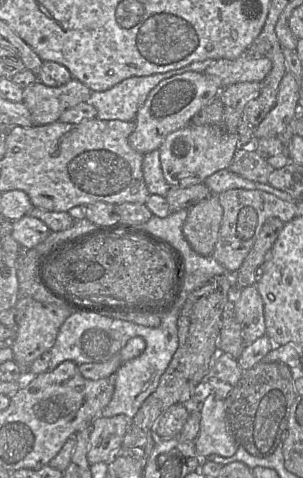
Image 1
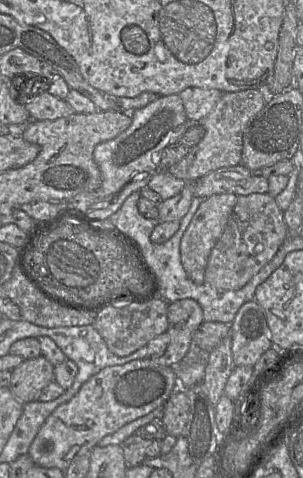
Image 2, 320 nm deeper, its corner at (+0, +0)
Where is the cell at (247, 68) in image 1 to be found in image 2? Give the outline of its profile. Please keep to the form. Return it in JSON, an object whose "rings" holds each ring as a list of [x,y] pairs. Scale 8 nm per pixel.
{"rings":[[[189,87],[182,90],[182,99],[189,123],[201,122],[215,107],[223,93],[217,89]]]}

